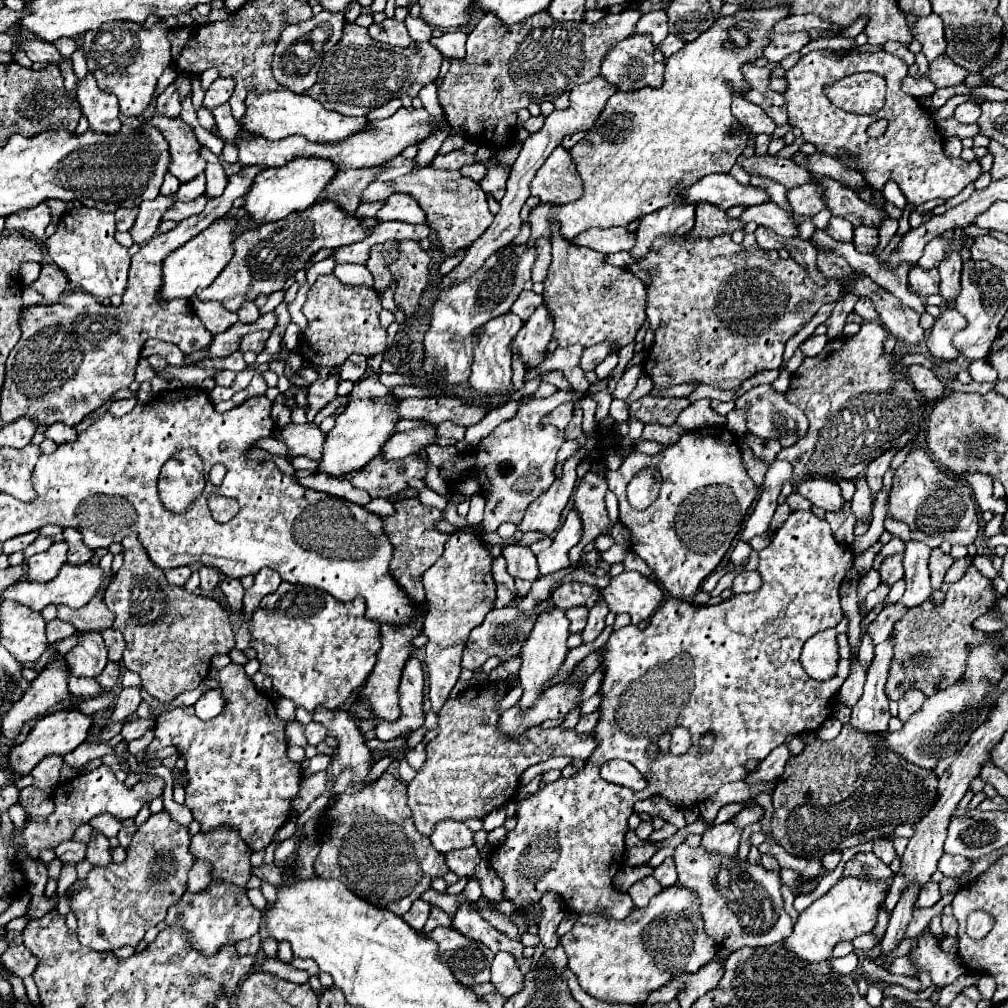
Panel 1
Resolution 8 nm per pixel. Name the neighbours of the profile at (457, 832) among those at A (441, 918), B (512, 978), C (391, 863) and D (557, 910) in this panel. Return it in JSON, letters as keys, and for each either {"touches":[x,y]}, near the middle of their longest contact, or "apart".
{"A":"apart","B":"apart","C":{"touches":[436,847]},"D":"apart"}

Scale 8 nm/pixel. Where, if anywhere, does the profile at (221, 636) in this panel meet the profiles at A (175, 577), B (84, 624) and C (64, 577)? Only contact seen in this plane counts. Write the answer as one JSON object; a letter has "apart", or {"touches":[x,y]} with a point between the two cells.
{"A":{"touches":[169,581]},"B":{"touches":[110,610]},"C":{"touches":[112,580]}}

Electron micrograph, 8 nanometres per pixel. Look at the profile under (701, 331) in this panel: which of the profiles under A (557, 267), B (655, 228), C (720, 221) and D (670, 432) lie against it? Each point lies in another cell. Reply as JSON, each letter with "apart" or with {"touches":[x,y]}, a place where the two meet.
{"A":{"touches":[646,301]},"B":{"touches":[658,238]},"C":{"touches":[709,238]},"D":"apart"}

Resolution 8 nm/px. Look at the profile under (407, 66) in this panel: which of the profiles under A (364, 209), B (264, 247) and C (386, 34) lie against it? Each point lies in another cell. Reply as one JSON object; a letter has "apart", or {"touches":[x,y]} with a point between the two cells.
{"A":"apart","B":"apart","C":{"touches":[386,44]}}

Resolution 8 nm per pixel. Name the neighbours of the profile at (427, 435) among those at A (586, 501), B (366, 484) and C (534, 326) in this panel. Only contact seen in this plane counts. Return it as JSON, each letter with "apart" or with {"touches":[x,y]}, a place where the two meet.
{"A":"apart","B":{"touches":[396,459]},"C":"apart"}

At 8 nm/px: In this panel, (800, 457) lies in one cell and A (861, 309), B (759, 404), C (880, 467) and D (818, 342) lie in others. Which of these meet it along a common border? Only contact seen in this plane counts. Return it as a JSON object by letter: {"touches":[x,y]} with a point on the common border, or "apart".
{"A":{"touches":[870,321]},"B":{"touches":[803,413]},"C":{"touches":[878,458]},"D":{"touches":[819,352]}}

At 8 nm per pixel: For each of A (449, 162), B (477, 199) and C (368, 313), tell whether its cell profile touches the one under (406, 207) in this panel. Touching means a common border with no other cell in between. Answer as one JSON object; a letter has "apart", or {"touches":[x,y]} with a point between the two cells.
{"A":"apart","B":{"touches":[415,199]},"C":"apart"}

